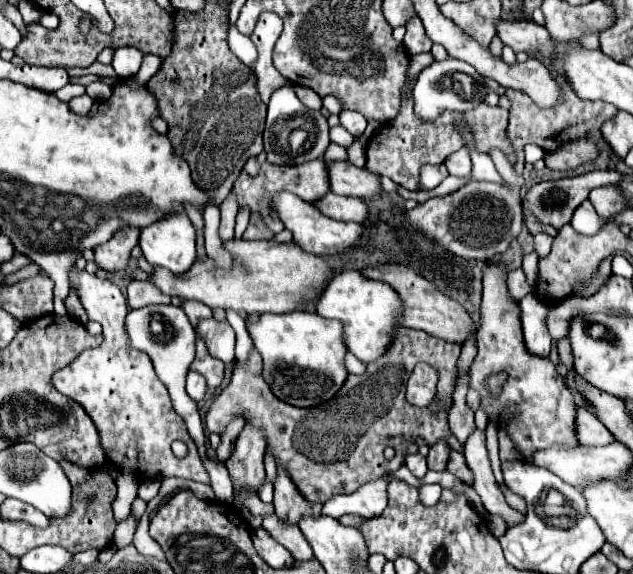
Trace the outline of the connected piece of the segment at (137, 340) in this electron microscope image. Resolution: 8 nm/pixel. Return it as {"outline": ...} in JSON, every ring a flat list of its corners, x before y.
{"outline":[[151,304,151,306,143,306,139,310,129,312,125,318,125,330,131,346,135,346,137,350,145,352,151,358,159,380,169,390,175,412,185,420,185,426,191,438,195,440,195,444,199,444,199,454,205,456,205,436,203,436,203,424,197,412,197,402,191,400,185,392,185,376,195,358,195,328,191,326,189,318,179,306]]}

